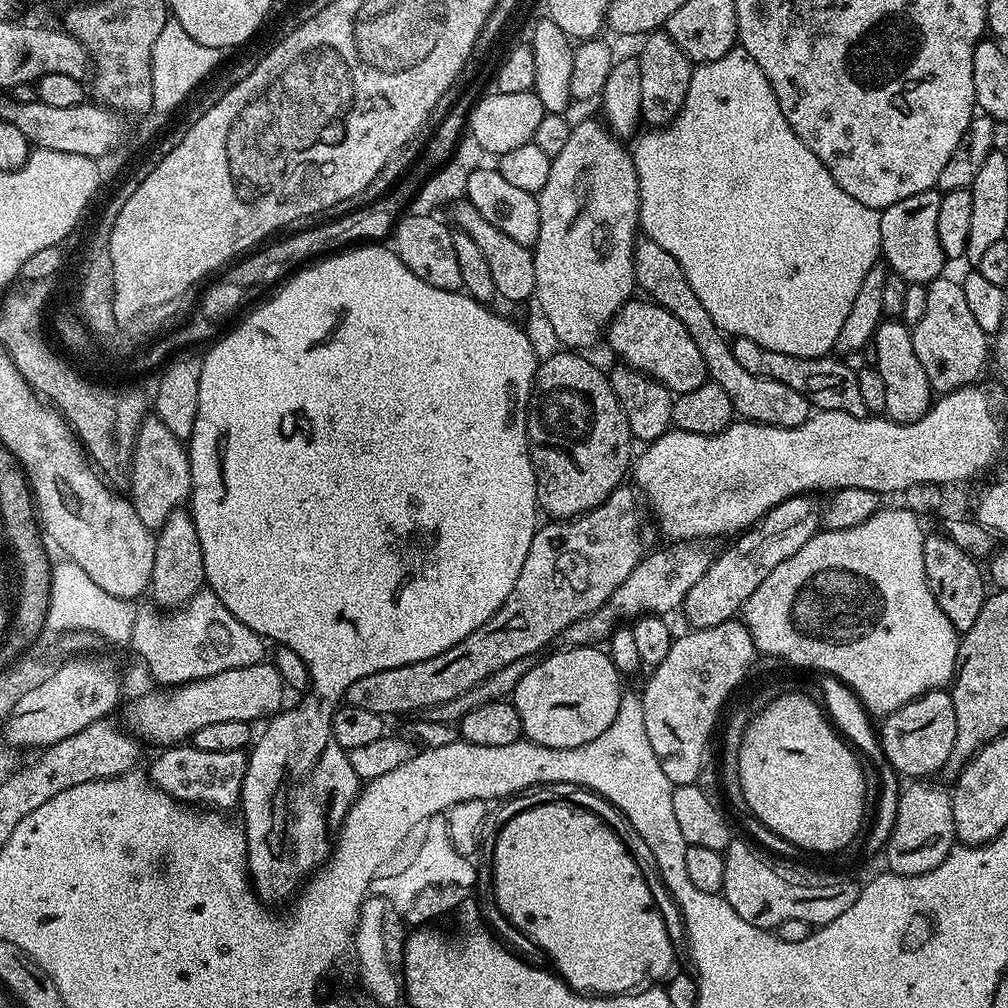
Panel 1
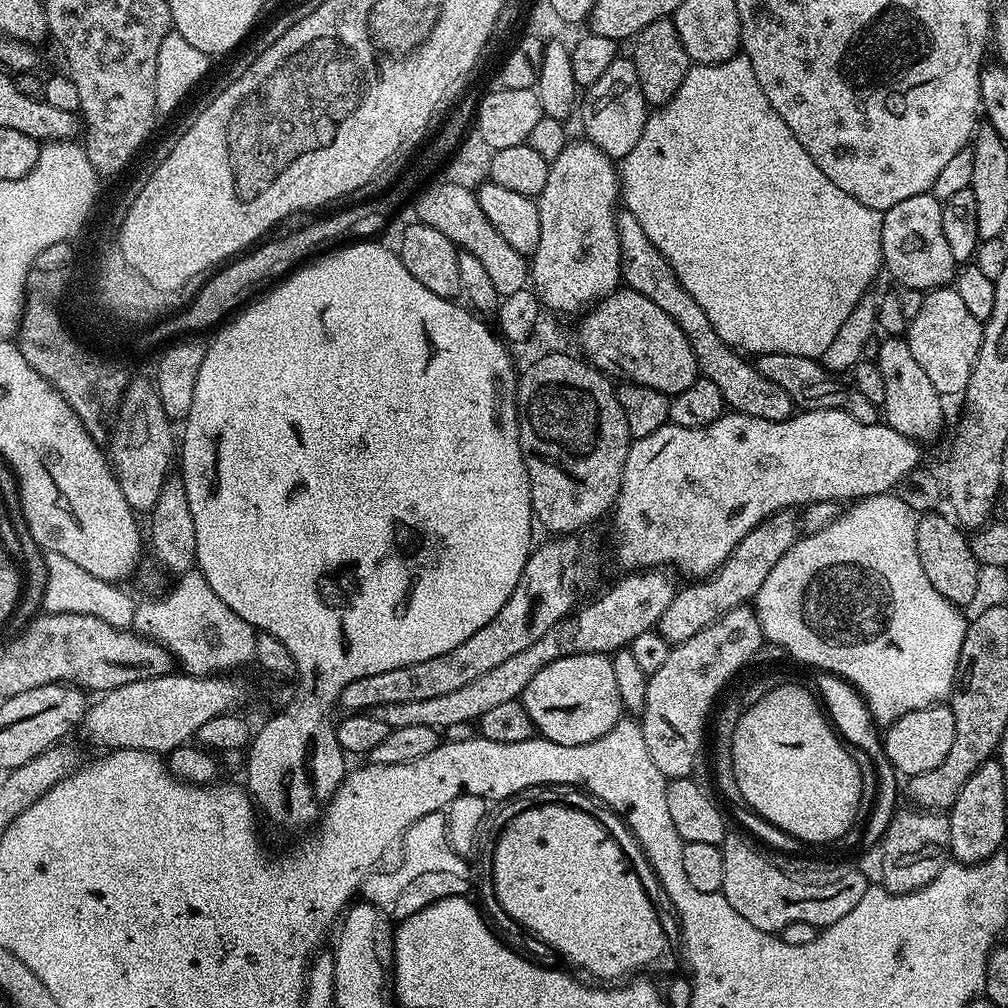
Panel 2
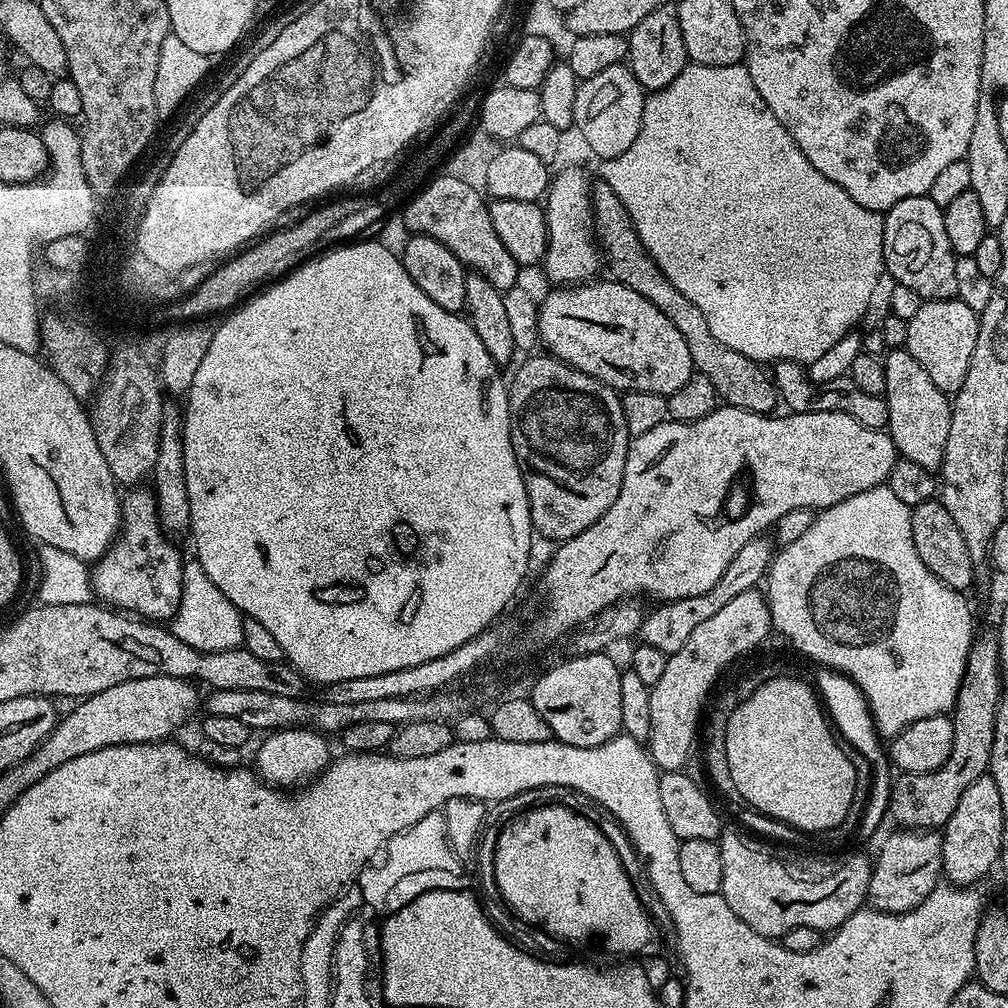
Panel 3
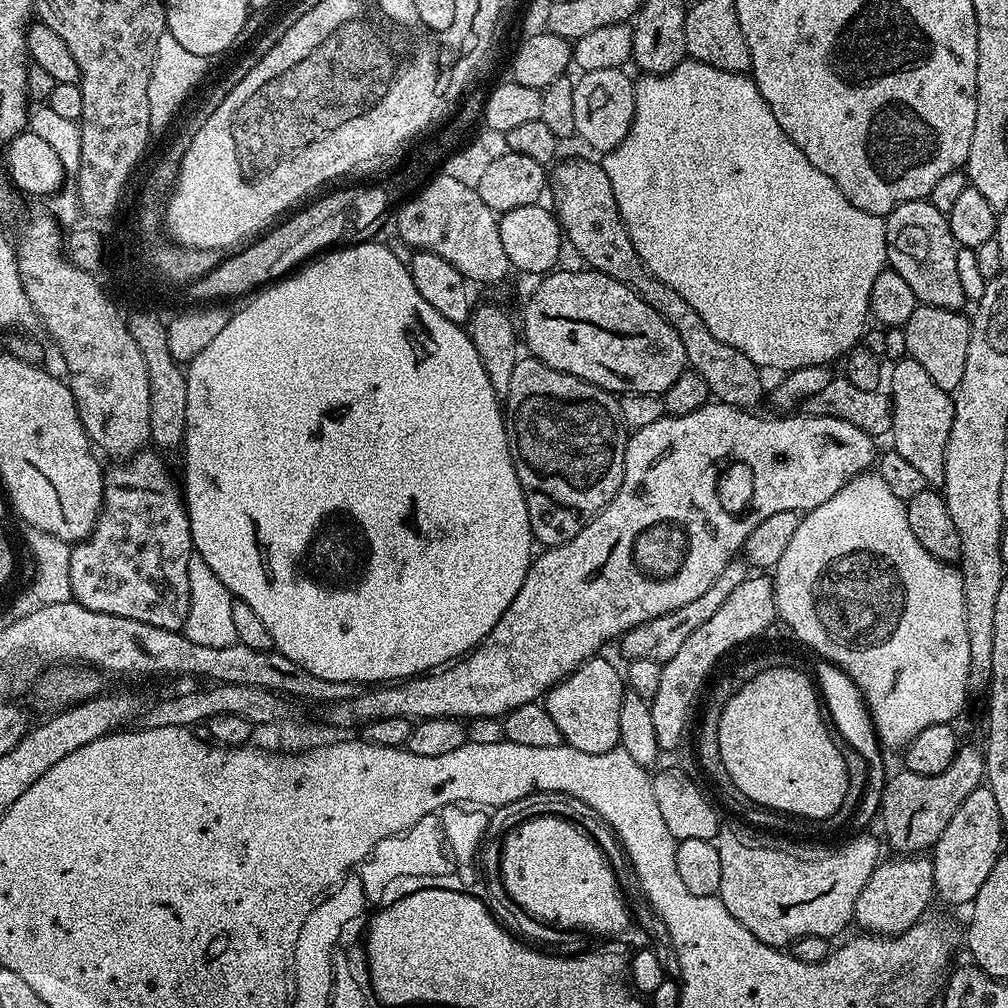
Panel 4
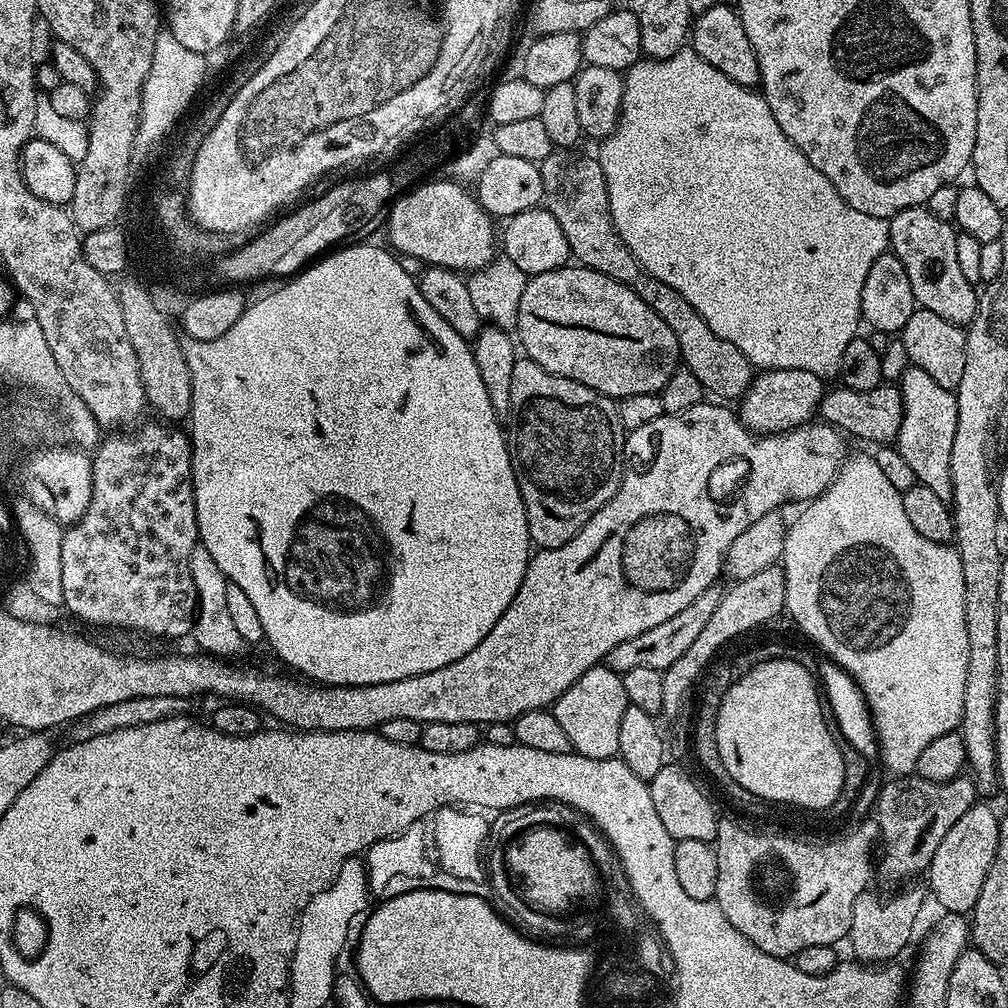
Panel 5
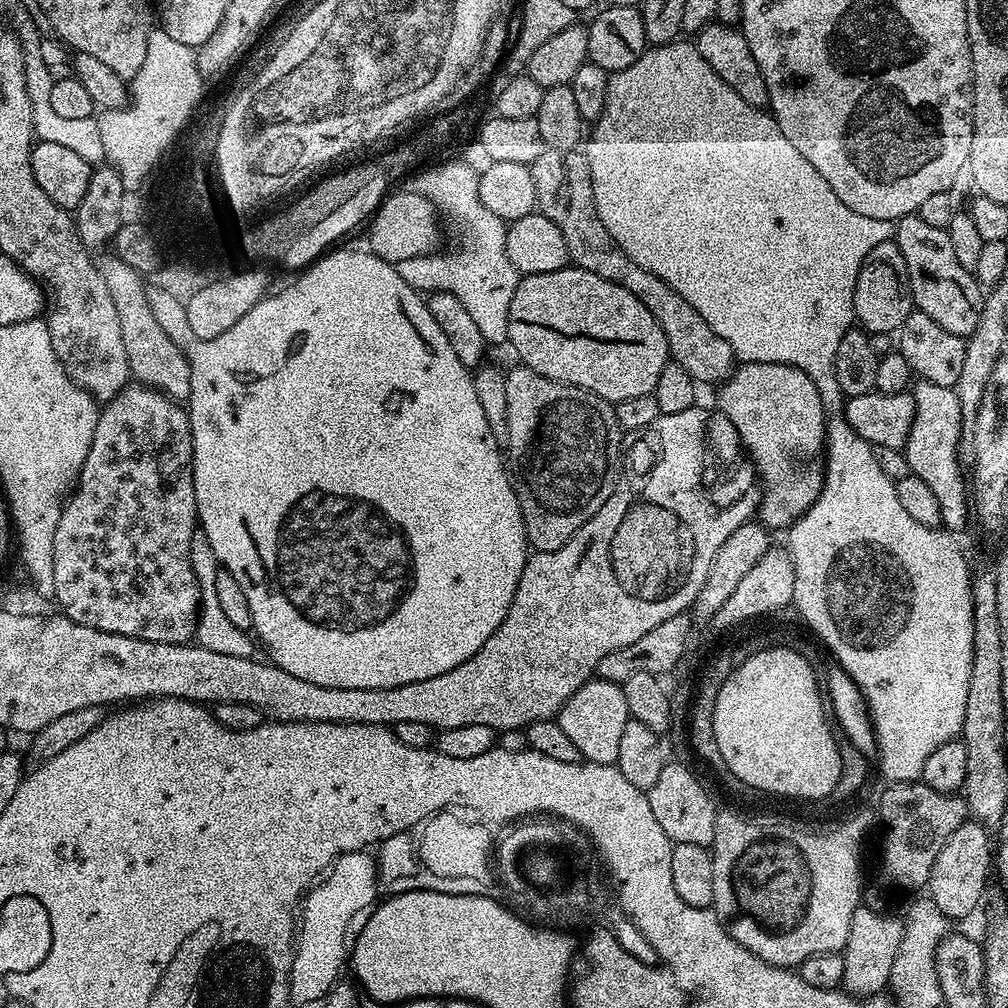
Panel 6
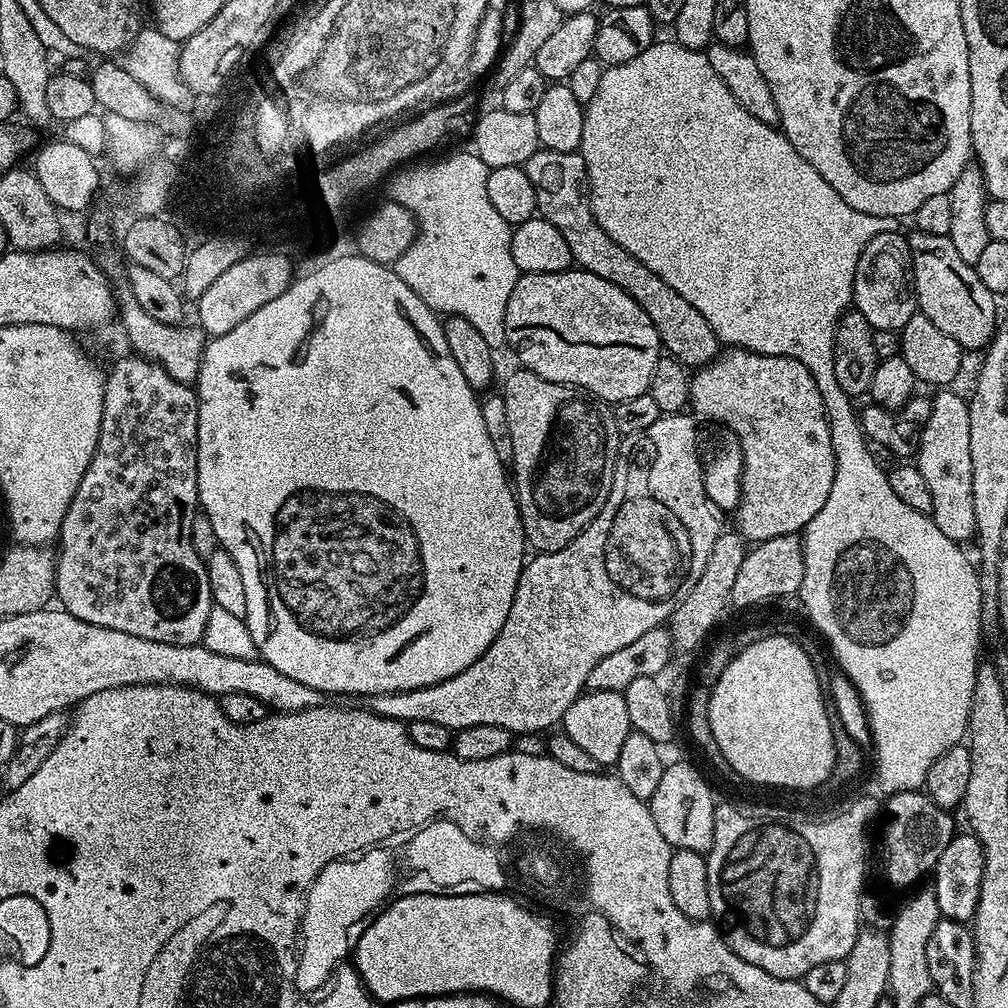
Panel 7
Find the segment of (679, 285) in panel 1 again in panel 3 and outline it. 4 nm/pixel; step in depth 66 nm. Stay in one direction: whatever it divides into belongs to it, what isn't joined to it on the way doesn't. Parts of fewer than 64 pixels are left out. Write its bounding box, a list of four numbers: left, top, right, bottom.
[590,182,778,413]

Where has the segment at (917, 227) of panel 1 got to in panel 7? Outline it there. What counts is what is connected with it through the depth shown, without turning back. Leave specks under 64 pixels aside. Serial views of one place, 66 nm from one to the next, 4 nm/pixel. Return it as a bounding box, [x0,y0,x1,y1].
[907,230,998,349]

